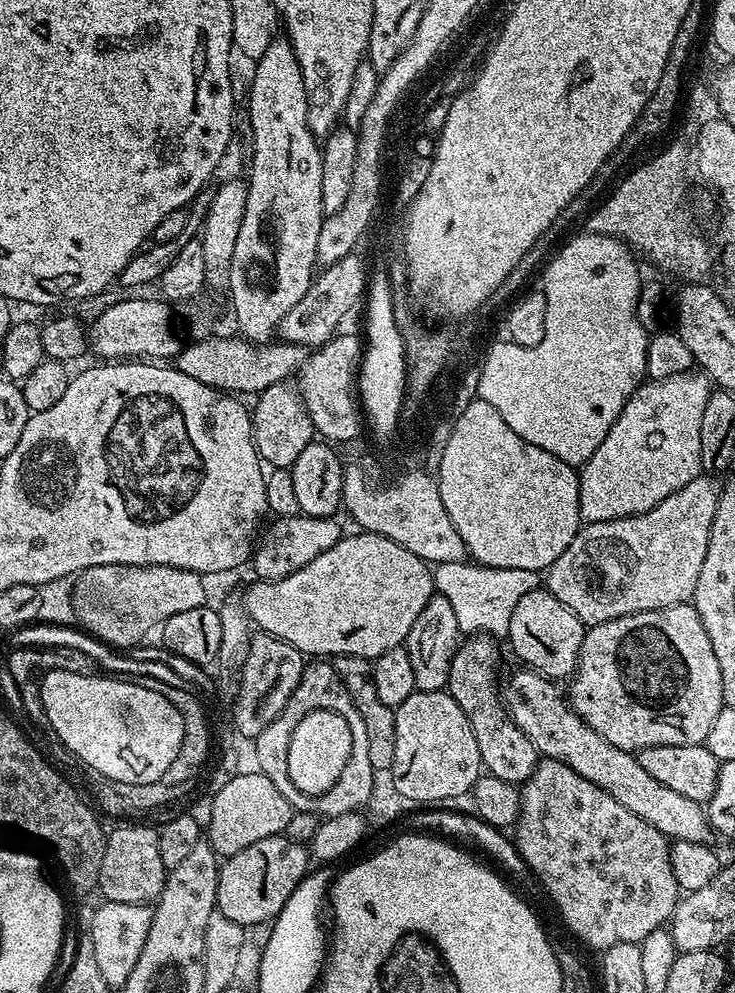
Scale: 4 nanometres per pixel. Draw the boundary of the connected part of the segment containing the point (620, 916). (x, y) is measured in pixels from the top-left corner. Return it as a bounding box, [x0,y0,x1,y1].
[514,759,682,950]

